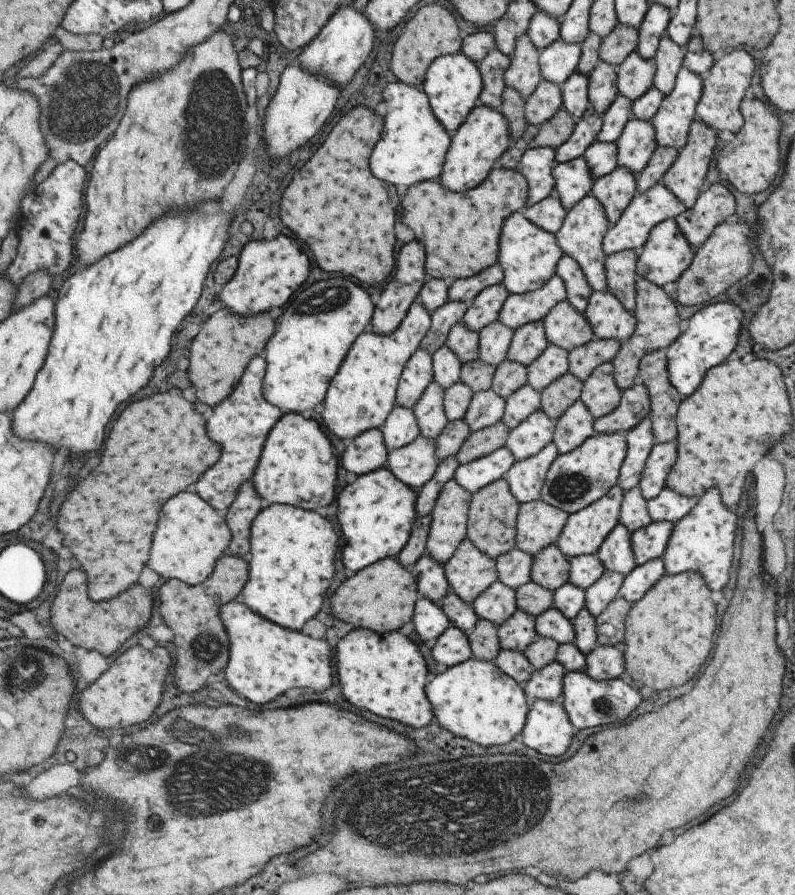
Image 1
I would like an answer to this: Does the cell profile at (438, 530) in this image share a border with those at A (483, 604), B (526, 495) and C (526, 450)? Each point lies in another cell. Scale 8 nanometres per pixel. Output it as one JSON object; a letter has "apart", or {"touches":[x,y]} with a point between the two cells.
{"A":"apart","B":"apart","C":"apart"}

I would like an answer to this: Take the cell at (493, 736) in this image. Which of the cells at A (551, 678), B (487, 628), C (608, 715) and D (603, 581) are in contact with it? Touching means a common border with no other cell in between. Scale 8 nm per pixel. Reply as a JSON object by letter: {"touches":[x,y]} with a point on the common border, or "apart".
{"A":{"touches":[525,694]},"B":{"touches":[481,658]},"C":"apart","D":"apart"}

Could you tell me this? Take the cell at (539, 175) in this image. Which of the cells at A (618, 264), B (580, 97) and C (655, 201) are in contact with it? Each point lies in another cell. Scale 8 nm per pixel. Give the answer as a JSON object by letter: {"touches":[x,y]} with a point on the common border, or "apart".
{"A":"apart","B":"apart","C":"apart"}

